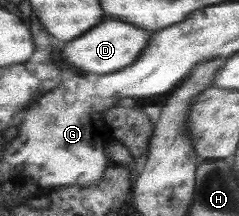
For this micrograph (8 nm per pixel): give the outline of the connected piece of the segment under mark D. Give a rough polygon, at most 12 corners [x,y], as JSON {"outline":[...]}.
{"outline":[[108,19],[62,49],[78,73],[114,73],[146,50],[150,31]]}

